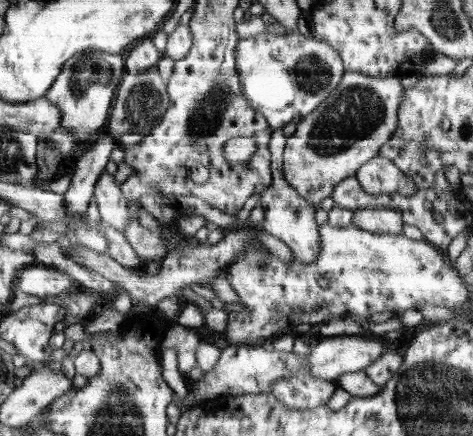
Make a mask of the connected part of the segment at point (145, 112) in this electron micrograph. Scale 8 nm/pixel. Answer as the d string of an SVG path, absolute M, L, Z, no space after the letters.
M148 70L144 73L128 73L124 75L119 92L116 93L115 106L112 107L111 121L105 134L119 138L126 134L147 136L163 120L166 110L171 105L167 84L162 80L158 70Z

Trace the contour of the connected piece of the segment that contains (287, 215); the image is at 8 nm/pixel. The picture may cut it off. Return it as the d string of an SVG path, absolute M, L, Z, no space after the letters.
M276 129L276 138L272 138L272 186L264 190L261 195L260 204L264 209L264 221L262 231L272 234L282 240L286 246L292 249L296 259L302 263L314 263L320 253L319 227L314 220L315 208L311 202L306 201L298 195L298 192L288 185L284 180L284 150L286 148L286 137L283 129Z

